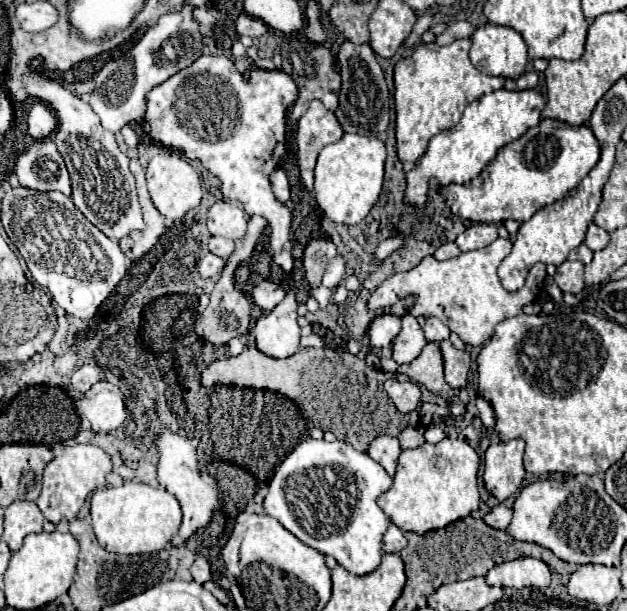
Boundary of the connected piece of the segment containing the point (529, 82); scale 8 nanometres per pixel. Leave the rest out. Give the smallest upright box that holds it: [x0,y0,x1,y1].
[504,70,538,90]

